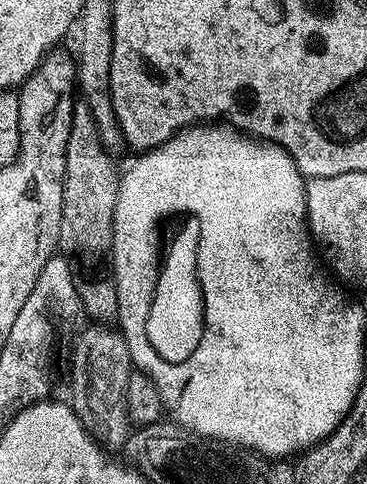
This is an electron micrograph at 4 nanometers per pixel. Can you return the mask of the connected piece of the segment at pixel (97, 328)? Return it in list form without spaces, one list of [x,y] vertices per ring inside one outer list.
[[[92,323],[89,326],[89,329],[81,331],[80,338],[77,339],[76,346],[72,349],[72,398],[70,398],[70,404],[78,415],[82,427],[93,439],[99,441],[101,446],[109,451],[120,451],[128,442],[130,432],[130,422],[124,402],[126,379],[130,379],[134,368],[130,347],[126,347],[126,339],[119,328],[108,323]]]

